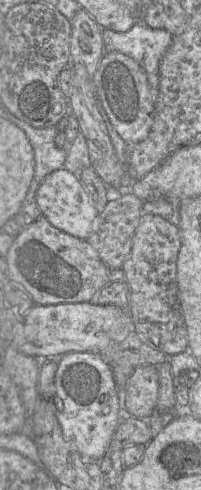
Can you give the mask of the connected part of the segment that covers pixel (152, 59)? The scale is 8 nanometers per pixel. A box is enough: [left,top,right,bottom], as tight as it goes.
[99,21,173,110]

